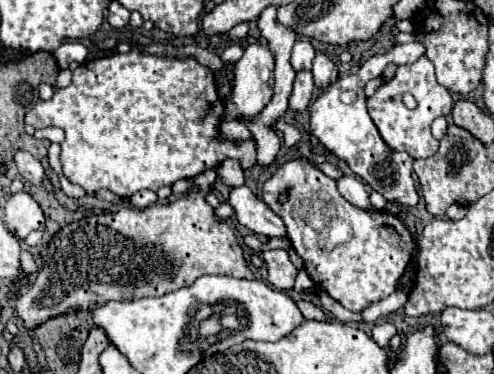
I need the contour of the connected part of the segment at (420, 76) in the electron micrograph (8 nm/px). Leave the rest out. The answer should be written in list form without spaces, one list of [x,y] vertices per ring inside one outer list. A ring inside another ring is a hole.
[[[419,57],[411,65],[399,65],[395,77],[383,83],[367,99],[369,115],[377,125],[381,137],[387,141],[387,145],[391,145],[391,149],[395,151],[407,151],[413,159],[431,157],[431,153],[435,153],[435,149],[439,147],[439,141],[431,135],[431,123],[439,115],[449,115],[451,105],[453,105],[453,97],[447,89],[443,89],[435,81],[435,67],[431,65],[431,61],[427,61],[427,57]],[[405,93],[411,93],[417,101],[417,107],[413,111],[403,107]]]

